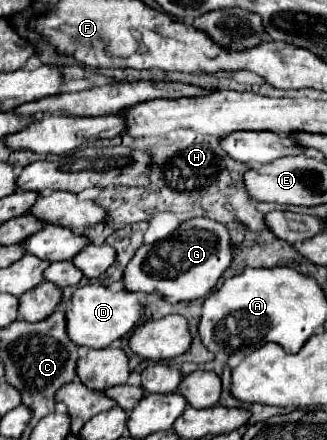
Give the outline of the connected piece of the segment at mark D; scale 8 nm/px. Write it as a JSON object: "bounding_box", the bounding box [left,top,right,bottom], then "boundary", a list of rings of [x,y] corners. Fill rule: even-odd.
{"bounding_box":[66,285,144,349],"boundary":[[[86,285],[78,287],[70,299],[72,309],[66,309],[66,333],[68,339],[78,347],[104,349],[118,341],[122,335],[130,333],[144,315],[144,305],[138,301],[138,295],[130,291],[110,291],[104,285]]]}

